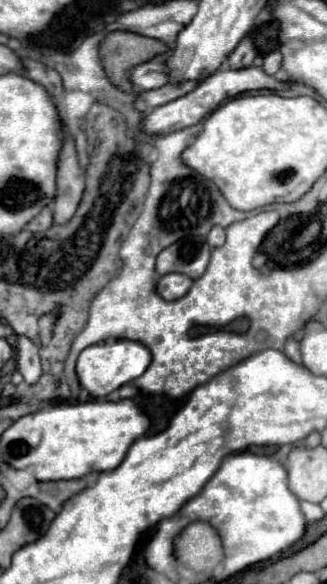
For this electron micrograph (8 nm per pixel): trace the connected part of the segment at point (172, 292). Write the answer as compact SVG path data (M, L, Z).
M173 272L173 274L165 274L165 276L159 278L157 292L165 300L177 300L177 298L181 298L189 290L191 284L193 284L193 280L189 276Z

